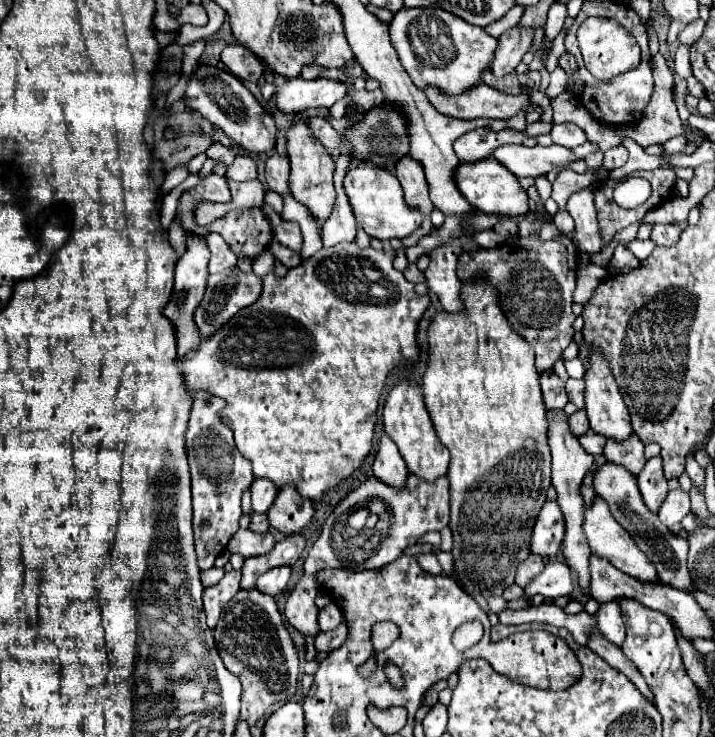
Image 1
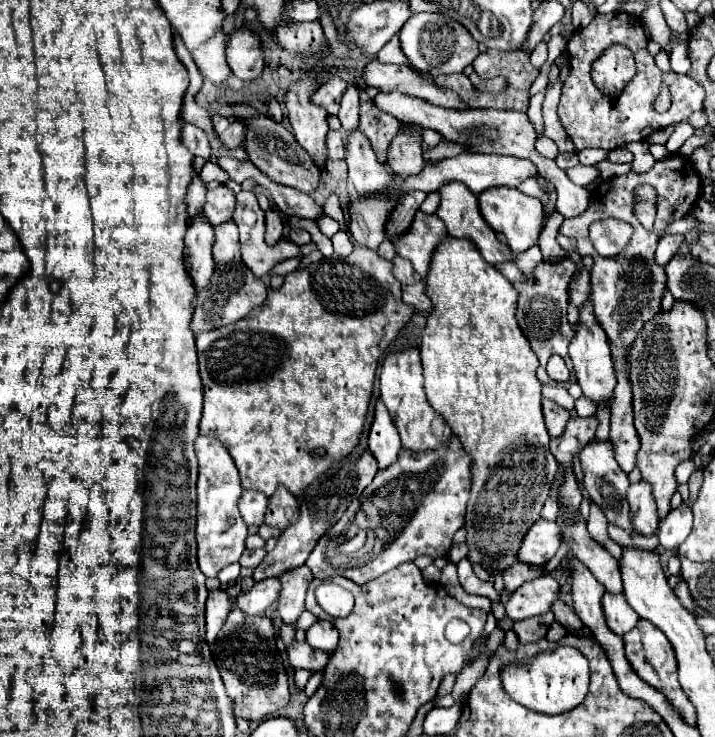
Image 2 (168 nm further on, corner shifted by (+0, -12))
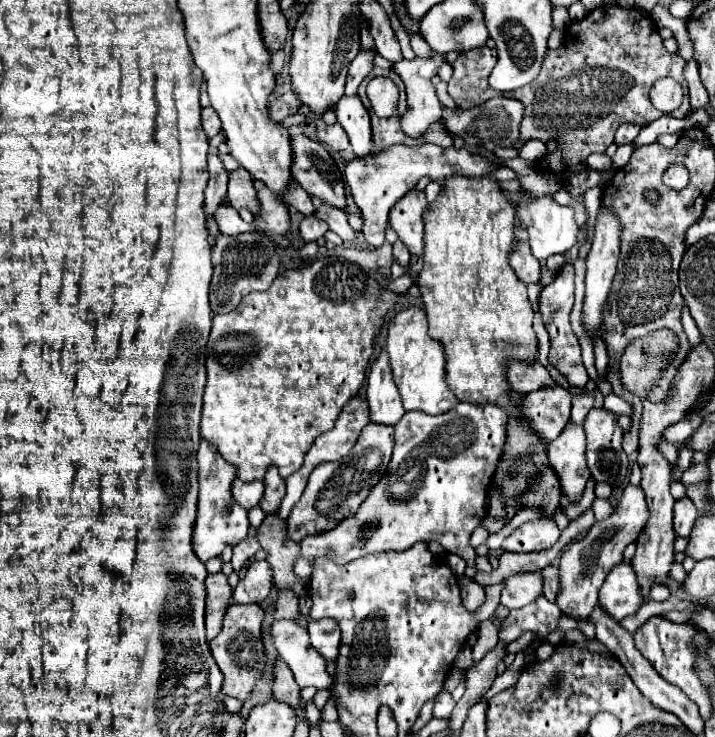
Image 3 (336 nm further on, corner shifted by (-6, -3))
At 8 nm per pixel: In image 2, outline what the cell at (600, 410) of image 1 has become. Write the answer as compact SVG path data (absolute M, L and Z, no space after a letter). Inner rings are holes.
M588 300L580 308L580 326L570 342L570 358L572 358L574 372L576 372L576 378L578 378L578 384L584 392L584 396L590 398L596 406L600 406L600 402L606 402L610 406L612 392L616 388L616 370L612 368L612 354L610 354L608 338L594 318L592 300Z

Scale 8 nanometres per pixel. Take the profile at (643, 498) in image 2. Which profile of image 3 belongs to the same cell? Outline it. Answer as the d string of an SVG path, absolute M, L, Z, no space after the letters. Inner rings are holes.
M628 485L614 513L608 519L594 523L584 537L572 541L570 547L562 551L562 557L560 557L562 591L558 591L558 599L556 599L556 605L560 607L562 615L568 615L570 619L576 619L576 621L588 619L588 615L598 605L598 591L604 583L604 577L610 573L614 565L622 561L622 553L626 545L638 539L642 527L646 525L646 519L648 519L648 507L642 495L642 487Z

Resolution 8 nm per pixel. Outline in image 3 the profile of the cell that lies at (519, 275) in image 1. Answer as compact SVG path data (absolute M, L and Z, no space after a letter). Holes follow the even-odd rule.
M564 265L556 279L546 285L540 293L540 313L542 313L542 319L544 319L544 325L550 333L550 343L552 343L552 351L550 351L550 363L554 363L558 367L558 371L566 377L566 381L570 385L576 385L576 387L584 387L588 383L588 373L586 373L586 367L582 363L582 357L580 357L580 343L578 343L578 337L574 335L572 327L570 327L570 311L574 307L574 267L572 265Z

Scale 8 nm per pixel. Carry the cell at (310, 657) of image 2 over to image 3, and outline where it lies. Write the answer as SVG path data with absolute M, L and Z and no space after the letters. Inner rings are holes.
M280 619L270 627L270 637L278 655L288 663L300 689L308 685L324 685L324 689L334 687L334 677L326 673L326 661L322 661L316 649L306 649L306 629L296 621Z

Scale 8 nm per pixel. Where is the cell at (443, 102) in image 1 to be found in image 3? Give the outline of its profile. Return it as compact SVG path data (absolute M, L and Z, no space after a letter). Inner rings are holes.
M370 49L370 51L360 51L356 55L356 59L350 63L350 69L348 69L348 79L346 79L346 93L348 95L354 95L358 91L358 85L362 83L362 79L374 69L374 55L376 55L376 49Z

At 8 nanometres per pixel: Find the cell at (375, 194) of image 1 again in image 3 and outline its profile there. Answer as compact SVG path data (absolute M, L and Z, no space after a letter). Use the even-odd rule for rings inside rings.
M342 95L334 107L338 123L350 137L352 149L358 157L364 157L372 151L372 129L370 129L370 115L358 95Z

